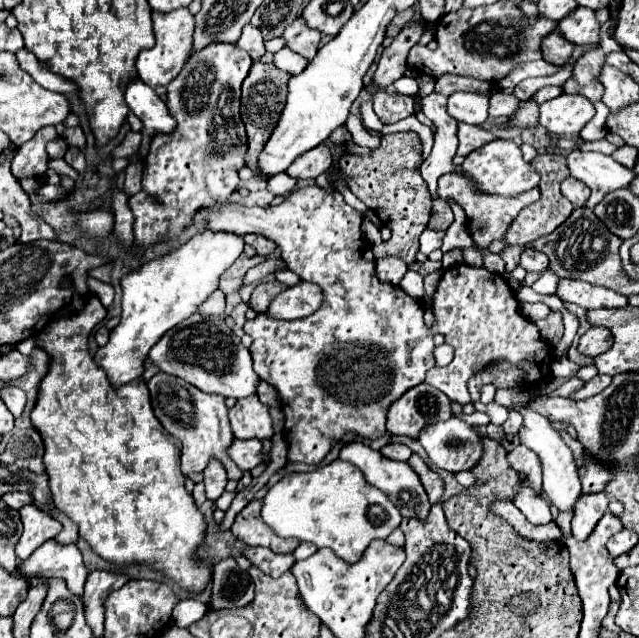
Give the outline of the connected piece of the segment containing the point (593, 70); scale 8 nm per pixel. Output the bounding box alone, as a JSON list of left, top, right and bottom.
[562,16,618,102]

